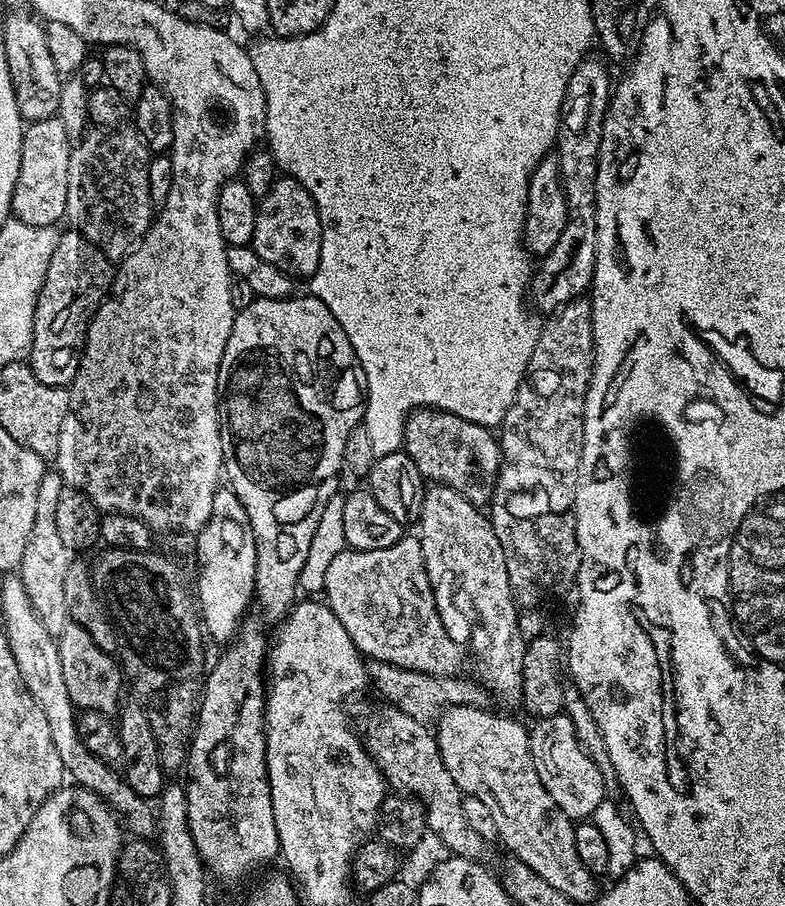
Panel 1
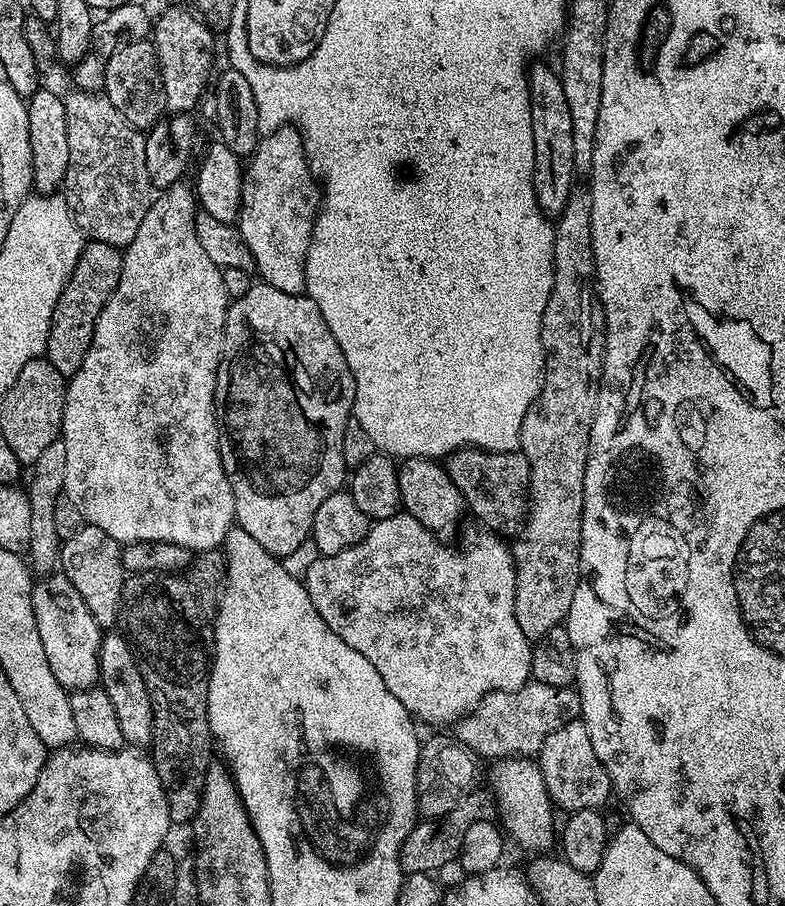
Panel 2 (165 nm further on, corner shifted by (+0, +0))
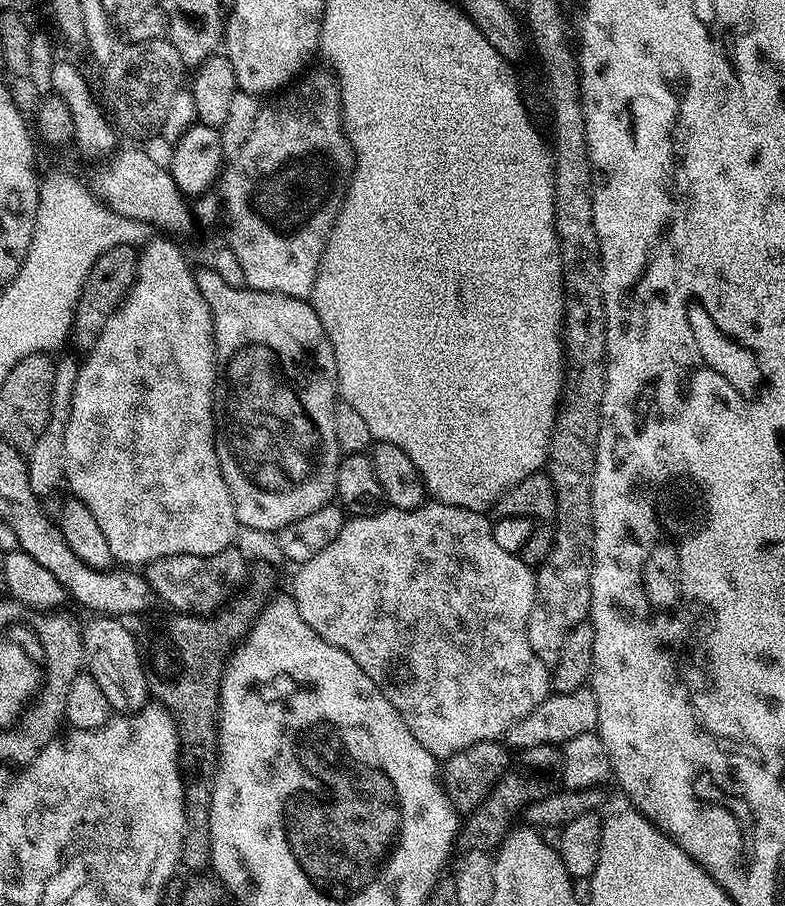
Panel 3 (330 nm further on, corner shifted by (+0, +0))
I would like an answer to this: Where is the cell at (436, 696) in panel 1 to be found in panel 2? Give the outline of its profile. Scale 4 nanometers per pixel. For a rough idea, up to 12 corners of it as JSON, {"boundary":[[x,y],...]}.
{"boundary":[[492,691],[454,734],[485,759],[528,758],[579,719],[580,693]]}

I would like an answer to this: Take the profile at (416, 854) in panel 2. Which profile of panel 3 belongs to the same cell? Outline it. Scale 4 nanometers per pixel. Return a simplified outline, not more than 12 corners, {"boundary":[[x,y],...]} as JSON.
{"boundary":[[557,745],[523,749],[463,817],[465,853],[500,847],[518,817],[562,788]]}

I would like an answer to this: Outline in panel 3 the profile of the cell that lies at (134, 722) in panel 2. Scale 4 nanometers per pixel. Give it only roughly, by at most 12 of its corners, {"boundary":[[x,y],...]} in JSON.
{"boundary":[[115,616],[82,628],[87,675],[113,713],[149,703],[138,636]]}

